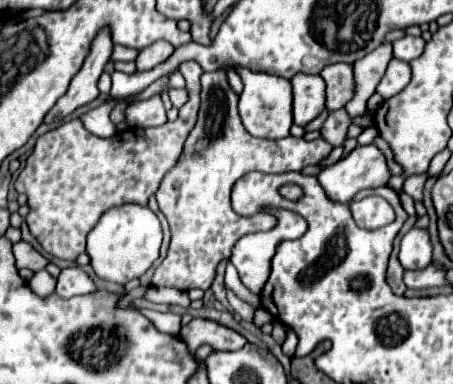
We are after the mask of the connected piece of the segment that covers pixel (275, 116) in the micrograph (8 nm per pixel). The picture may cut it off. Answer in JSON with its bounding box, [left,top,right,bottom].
[235,67,293,139]

